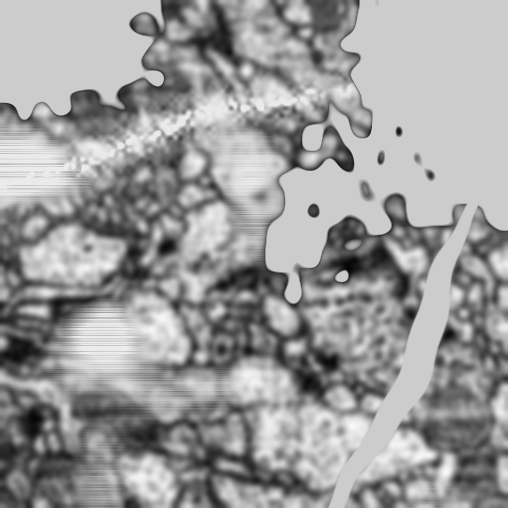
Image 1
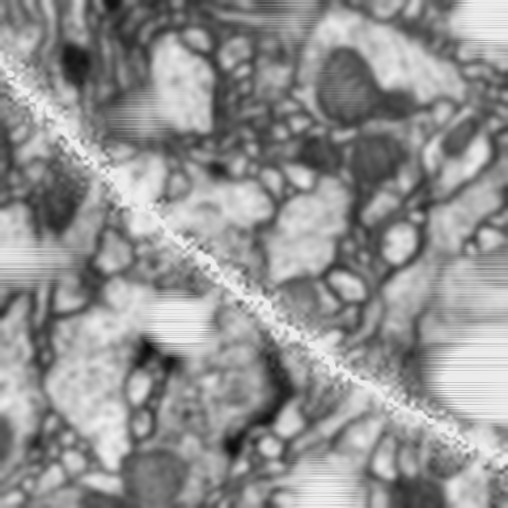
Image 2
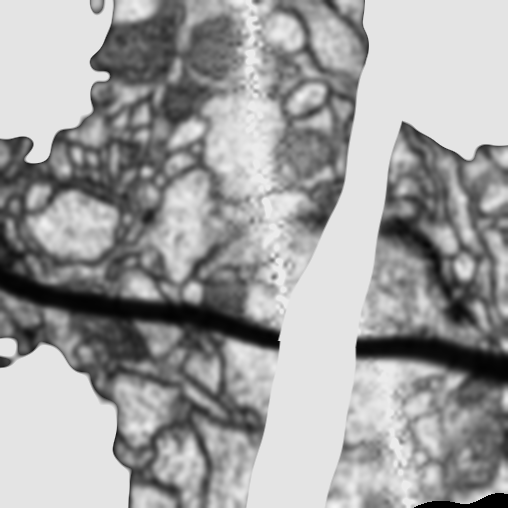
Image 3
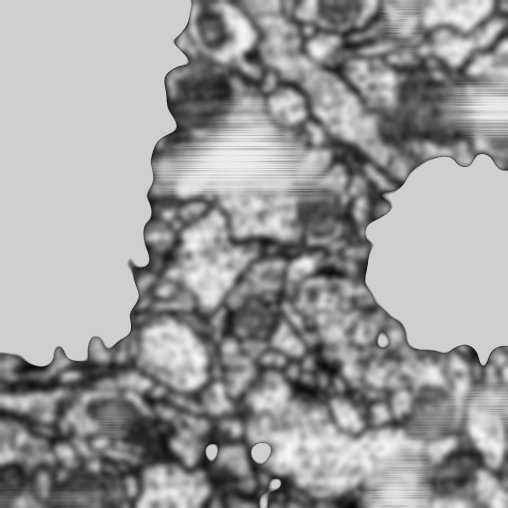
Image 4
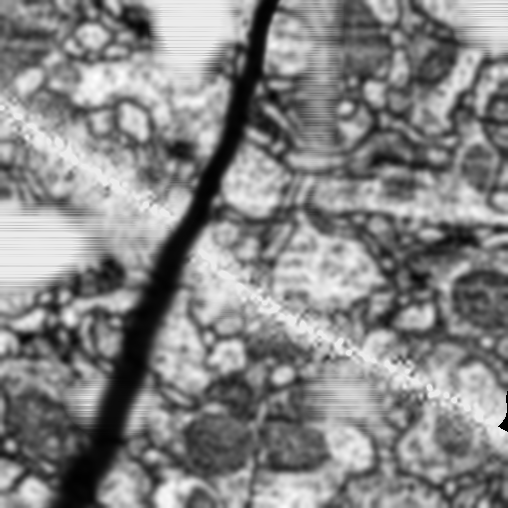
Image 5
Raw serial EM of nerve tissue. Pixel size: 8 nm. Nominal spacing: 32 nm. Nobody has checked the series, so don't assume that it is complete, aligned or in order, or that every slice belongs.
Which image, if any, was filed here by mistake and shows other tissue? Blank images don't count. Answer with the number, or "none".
none

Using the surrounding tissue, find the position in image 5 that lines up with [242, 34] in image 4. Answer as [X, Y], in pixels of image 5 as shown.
[167, 503]

